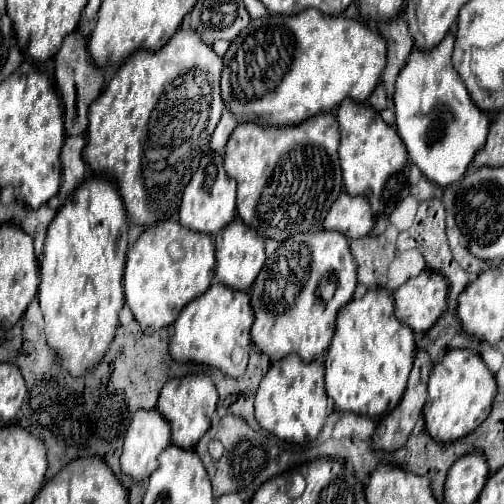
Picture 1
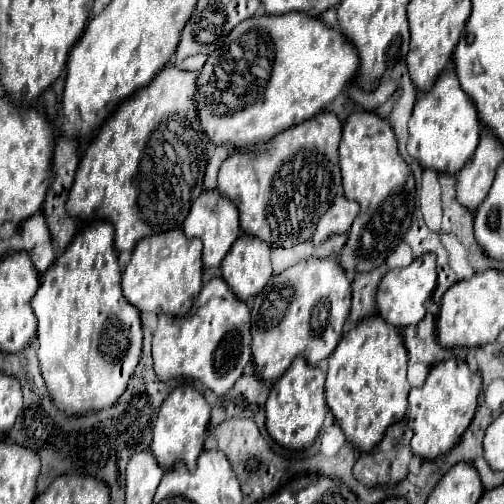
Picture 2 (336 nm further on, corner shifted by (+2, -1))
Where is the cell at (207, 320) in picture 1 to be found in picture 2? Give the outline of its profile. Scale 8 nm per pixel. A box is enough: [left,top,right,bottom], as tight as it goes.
[153,278,251,396]

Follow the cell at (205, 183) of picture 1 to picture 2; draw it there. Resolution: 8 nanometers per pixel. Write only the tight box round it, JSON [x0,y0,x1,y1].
[183,188,241,268]

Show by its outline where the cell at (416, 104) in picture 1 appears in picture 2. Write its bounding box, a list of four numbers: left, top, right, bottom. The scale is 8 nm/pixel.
[407,70,481,174]

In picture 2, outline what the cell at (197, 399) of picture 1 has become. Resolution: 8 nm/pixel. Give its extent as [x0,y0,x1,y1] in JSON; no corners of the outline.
[151,386,209,470]

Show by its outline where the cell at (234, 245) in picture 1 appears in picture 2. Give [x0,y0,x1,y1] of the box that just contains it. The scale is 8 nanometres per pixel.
[221,234,271,300]

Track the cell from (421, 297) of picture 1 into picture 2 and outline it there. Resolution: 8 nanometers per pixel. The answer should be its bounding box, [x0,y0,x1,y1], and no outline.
[377,254,437,328]

